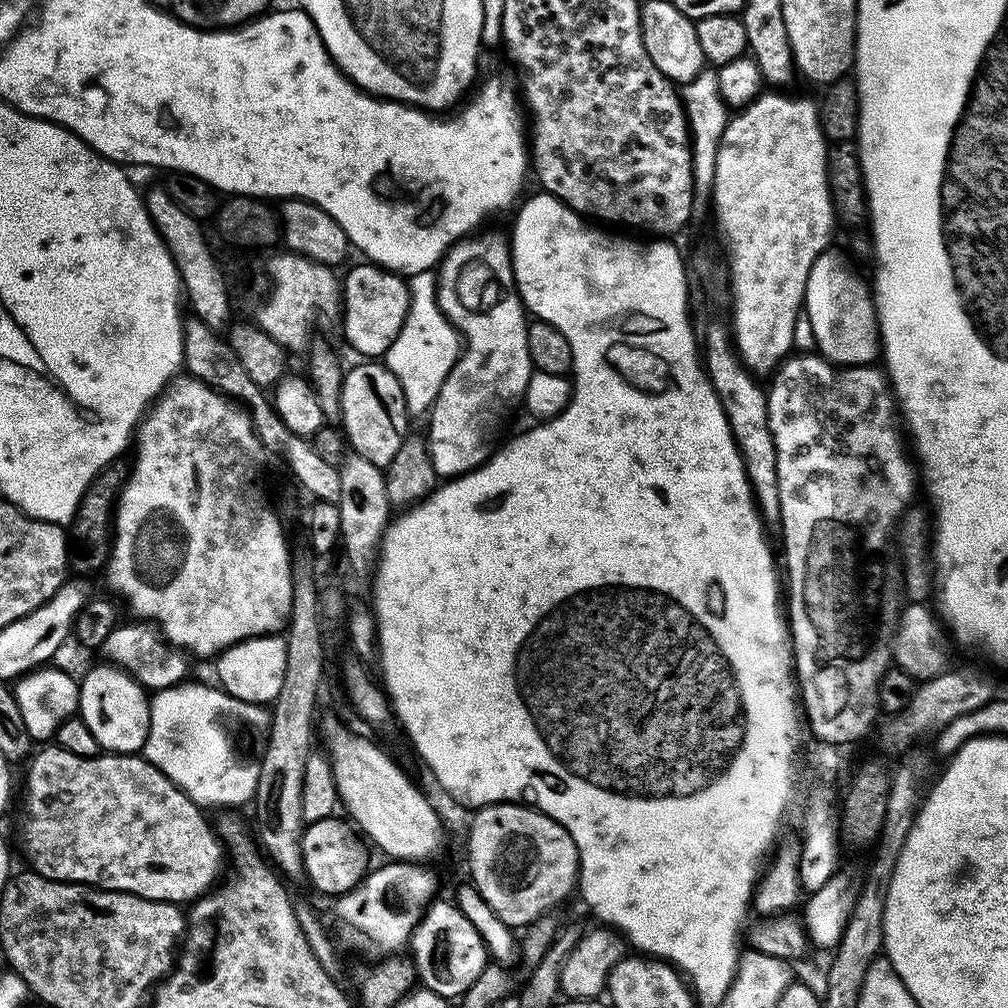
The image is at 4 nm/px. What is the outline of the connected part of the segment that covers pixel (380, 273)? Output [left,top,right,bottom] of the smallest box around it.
[342,262,410,358]

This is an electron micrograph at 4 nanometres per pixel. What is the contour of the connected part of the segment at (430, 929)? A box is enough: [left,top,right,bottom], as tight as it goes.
[410,899,490,1002]

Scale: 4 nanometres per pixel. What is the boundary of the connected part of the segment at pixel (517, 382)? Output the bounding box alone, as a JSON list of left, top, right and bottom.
[427,232,534,478]

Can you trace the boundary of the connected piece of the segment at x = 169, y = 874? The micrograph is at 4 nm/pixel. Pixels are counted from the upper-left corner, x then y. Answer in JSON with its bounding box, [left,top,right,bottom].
[20,742,226,906]

